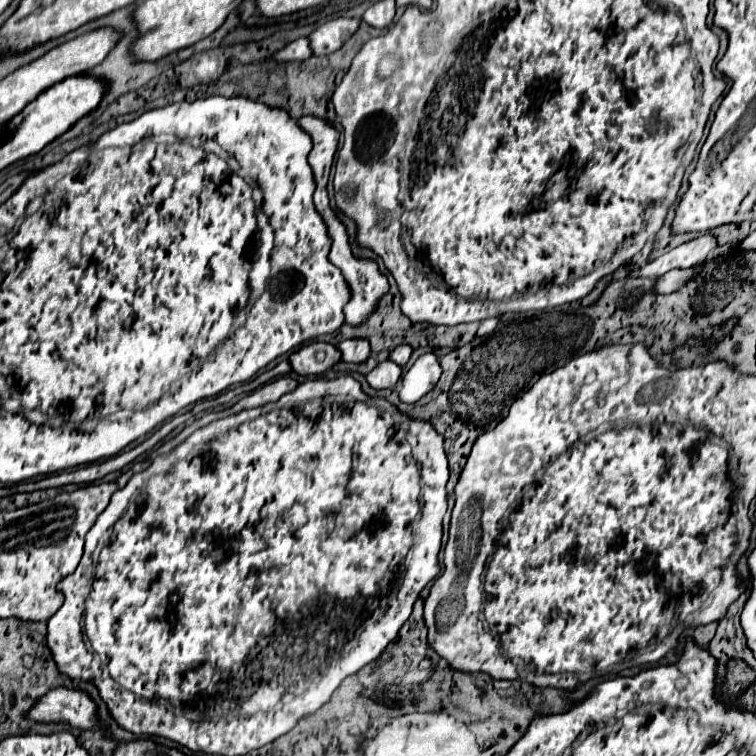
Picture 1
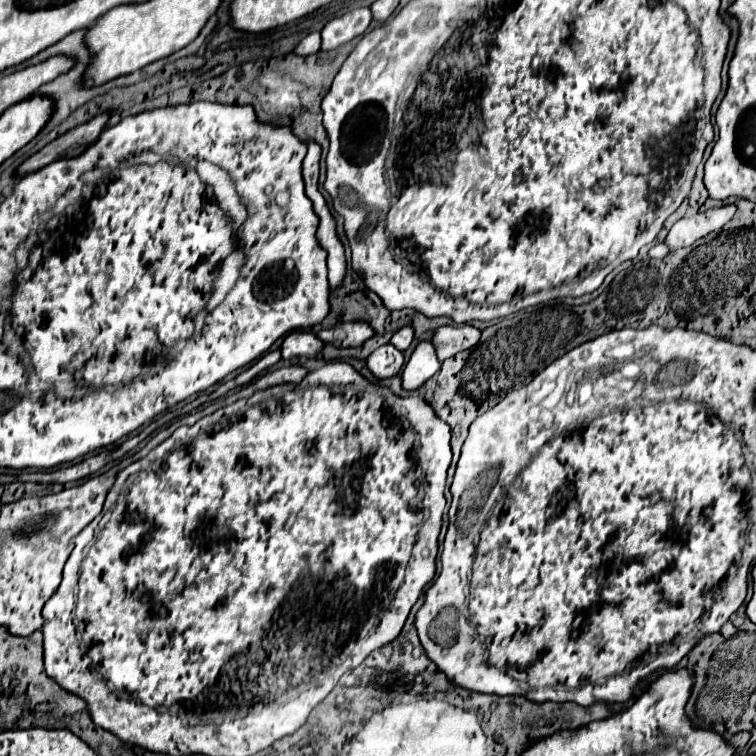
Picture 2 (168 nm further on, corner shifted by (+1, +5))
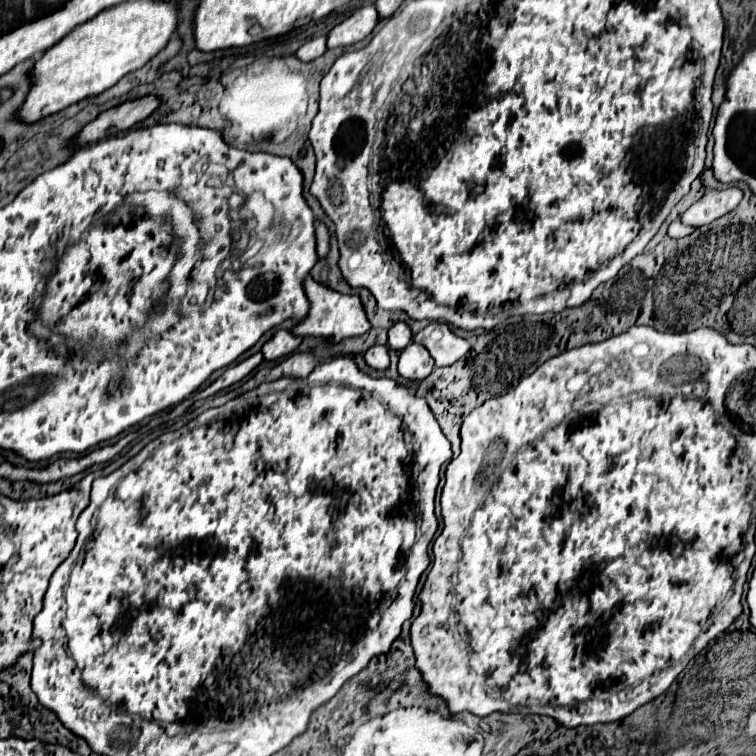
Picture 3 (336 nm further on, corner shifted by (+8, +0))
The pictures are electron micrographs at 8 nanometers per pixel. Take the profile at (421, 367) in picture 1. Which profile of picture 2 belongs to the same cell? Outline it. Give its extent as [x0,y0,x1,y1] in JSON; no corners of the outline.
[402,341,440,391]

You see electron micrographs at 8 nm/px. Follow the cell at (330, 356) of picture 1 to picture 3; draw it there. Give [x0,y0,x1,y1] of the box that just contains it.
[263,330,301,362]

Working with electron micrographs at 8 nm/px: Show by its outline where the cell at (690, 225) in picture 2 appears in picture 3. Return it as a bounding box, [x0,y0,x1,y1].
[679,188,741,226]

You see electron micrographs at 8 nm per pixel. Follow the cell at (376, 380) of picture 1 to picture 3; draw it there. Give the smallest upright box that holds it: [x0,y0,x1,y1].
[365,346,389,370]

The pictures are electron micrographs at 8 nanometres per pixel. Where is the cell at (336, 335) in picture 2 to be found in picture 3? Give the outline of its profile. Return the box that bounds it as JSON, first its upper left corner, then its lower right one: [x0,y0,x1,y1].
[293,278,369,342]

